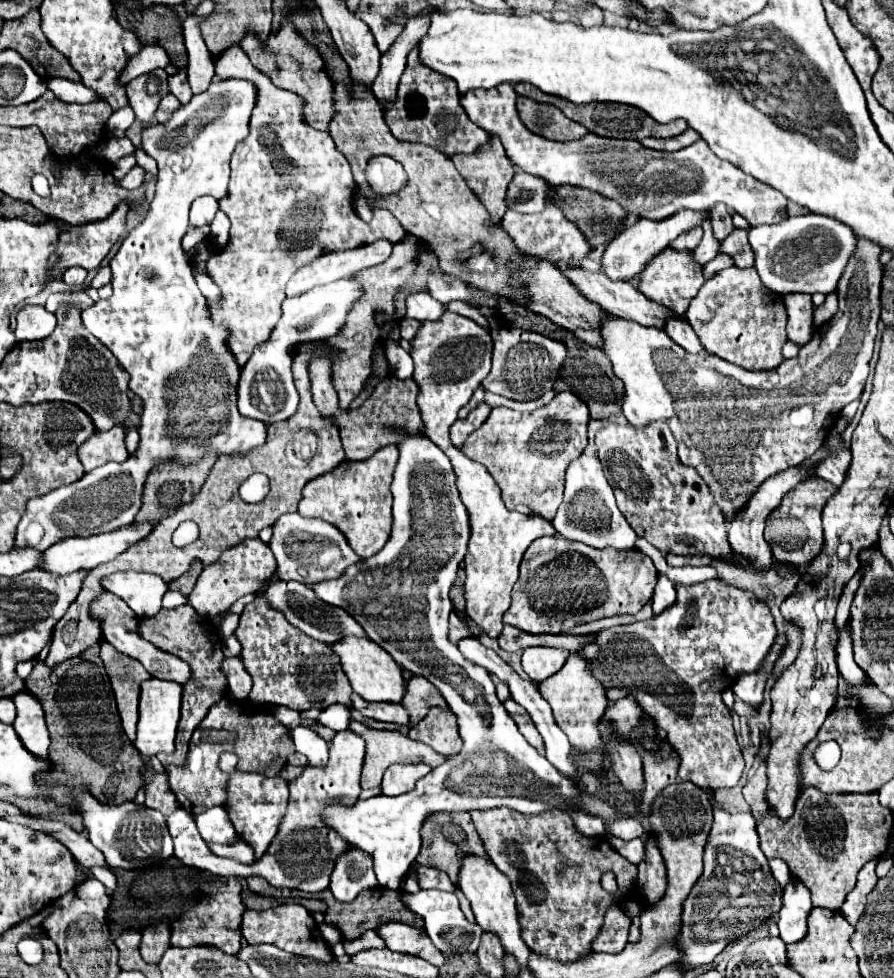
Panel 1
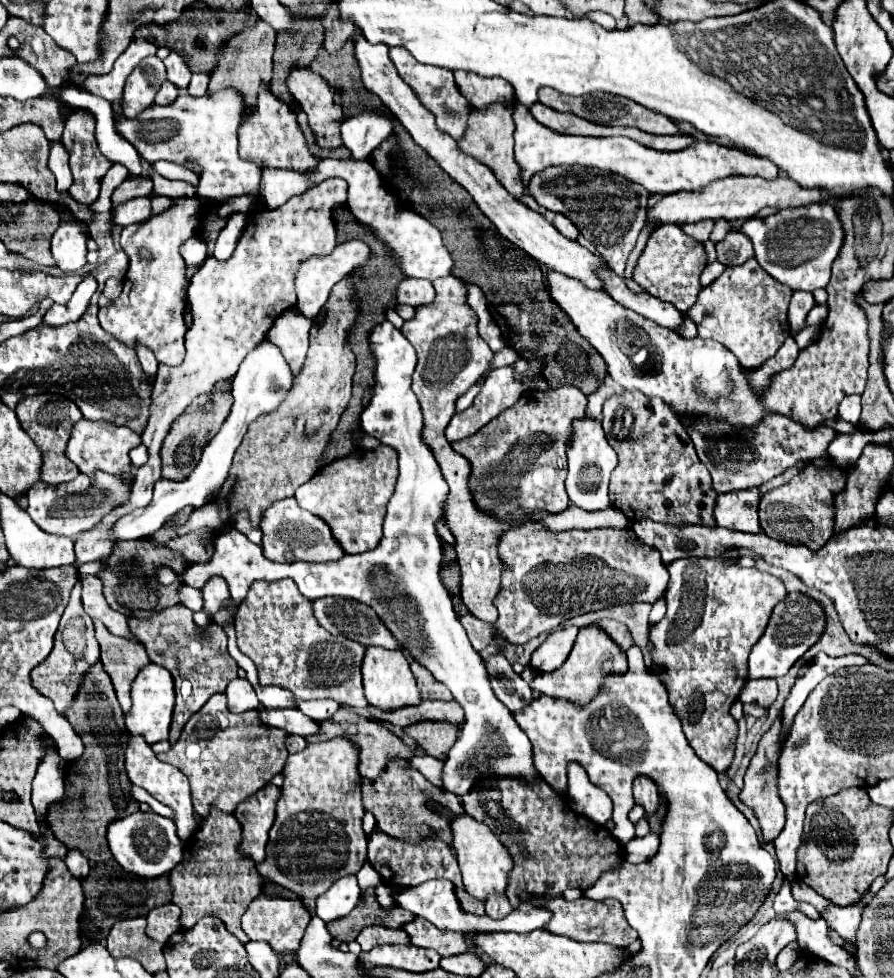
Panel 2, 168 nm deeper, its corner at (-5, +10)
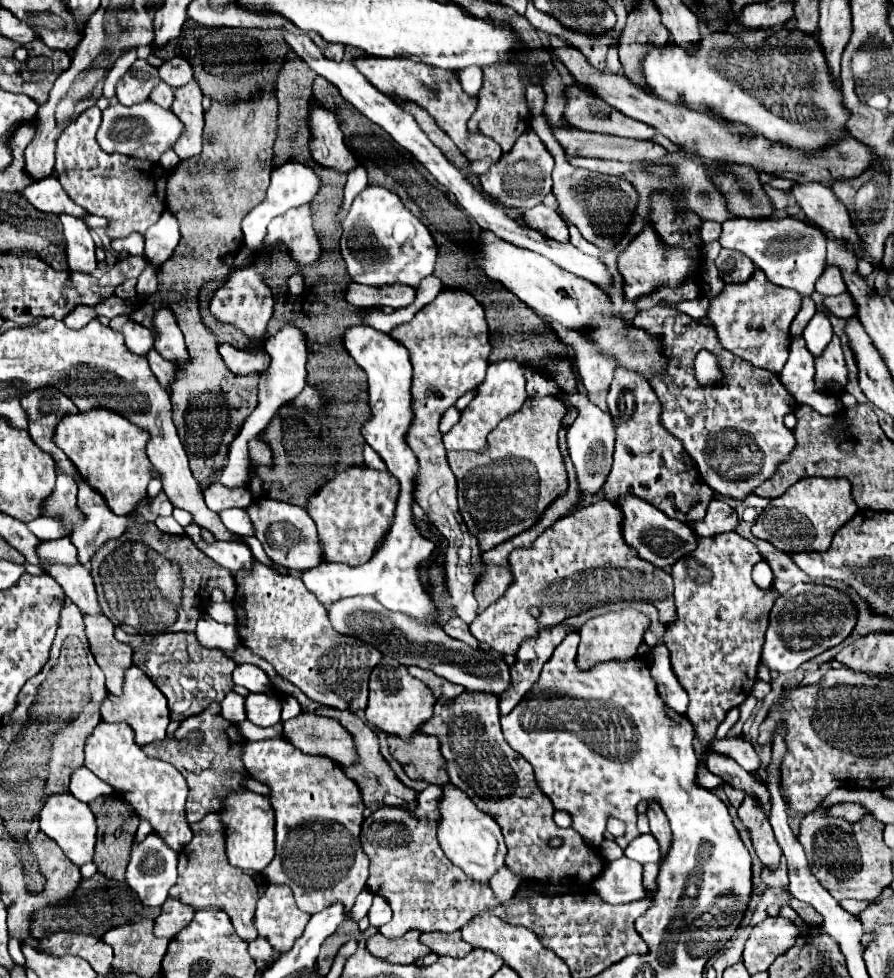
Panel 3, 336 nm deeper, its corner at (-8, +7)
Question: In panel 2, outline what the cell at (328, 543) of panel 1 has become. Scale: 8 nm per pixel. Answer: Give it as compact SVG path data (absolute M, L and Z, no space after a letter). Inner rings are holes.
M294 497L276 501L272 507L266 509L262 525L260 525L264 537L262 537L262 549L264 555L270 561L276 563L292 563L292 561L314 561L314 563L326 563L344 557L344 549L340 549L340 543L332 537L328 523L320 521L320 517L314 517L312 513L300 509ZM282 535L288 535L288 539L282 539Z

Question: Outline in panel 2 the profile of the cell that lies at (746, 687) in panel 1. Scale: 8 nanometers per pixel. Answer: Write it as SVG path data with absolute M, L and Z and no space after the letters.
M798 591L788 593L786 599L774 607L764 635L752 647L748 659L748 679L776 679L786 675L788 669L796 663L796 659L800 659L818 641L824 629L824 621L824 611L816 601Z

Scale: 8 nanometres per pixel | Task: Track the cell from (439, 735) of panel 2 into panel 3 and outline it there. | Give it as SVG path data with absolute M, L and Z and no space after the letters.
M417 732L411 740L401 740L397 736L389 736L389 750L397 762L401 762L405 774L411 780L425 780L429 784L447 784L445 760L439 750L439 740L435 736L427 736Z

